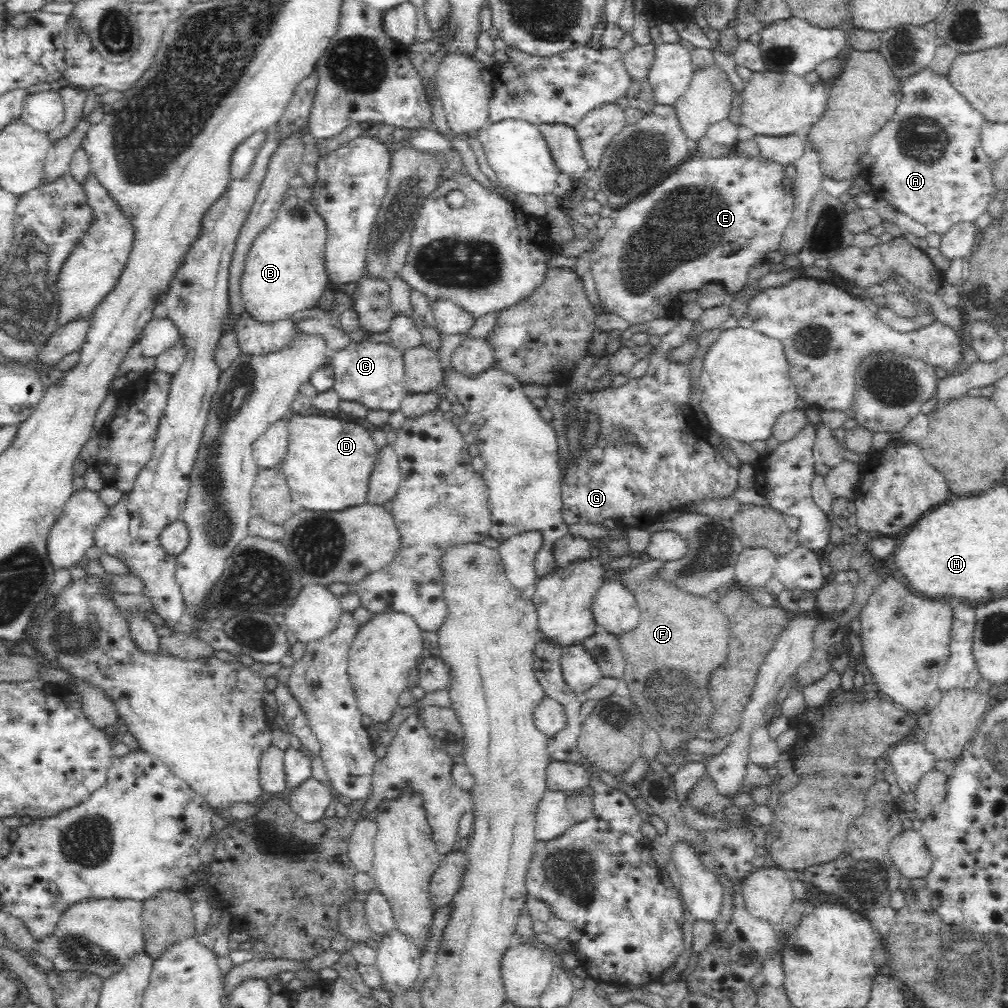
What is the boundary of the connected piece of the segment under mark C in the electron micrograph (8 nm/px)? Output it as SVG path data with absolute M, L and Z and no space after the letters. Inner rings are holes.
M348 342L338 351L332 351L330 356L330 368L334 373L333 388L340 400L354 400L364 404L370 410L388 410L396 412L400 408L402 399L409 392L404 380L404 356L403 352L388 343Z

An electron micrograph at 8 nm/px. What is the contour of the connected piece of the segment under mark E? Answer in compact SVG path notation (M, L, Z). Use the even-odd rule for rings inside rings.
M732 154L719 158L713 156L706 158L700 155L680 163L643 195L632 198L628 204L617 208L612 217L614 220L613 227L606 232L602 239L595 243L596 246L590 259L591 274L599 294L599 302L604 306L605 313L618 314L620 318L624 318L630 324L640 324L640 322L650 322L650 320L666 317L666 314L668 314L666 310L670 308L670 305L675 301L680 301L678 296L681 292L697 291L706 282L726 280L723 285L730 295L744 289L750 267L756 263L766 262L766 254L778 250L784 230L791 222L794 197L792 191L782 184L782 180L786 176L785 167L786 165L768 158L764 158L762 162L758 157L748 158L748 156L742 156L742 154Z

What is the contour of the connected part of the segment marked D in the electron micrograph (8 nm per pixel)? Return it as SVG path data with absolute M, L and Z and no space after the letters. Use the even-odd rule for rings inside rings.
M298 413L287 417L287 425L289 445L277 468L288 483L294 506L318 512L340 512L367 502L369 478L379 451L371 431L337 417Z

